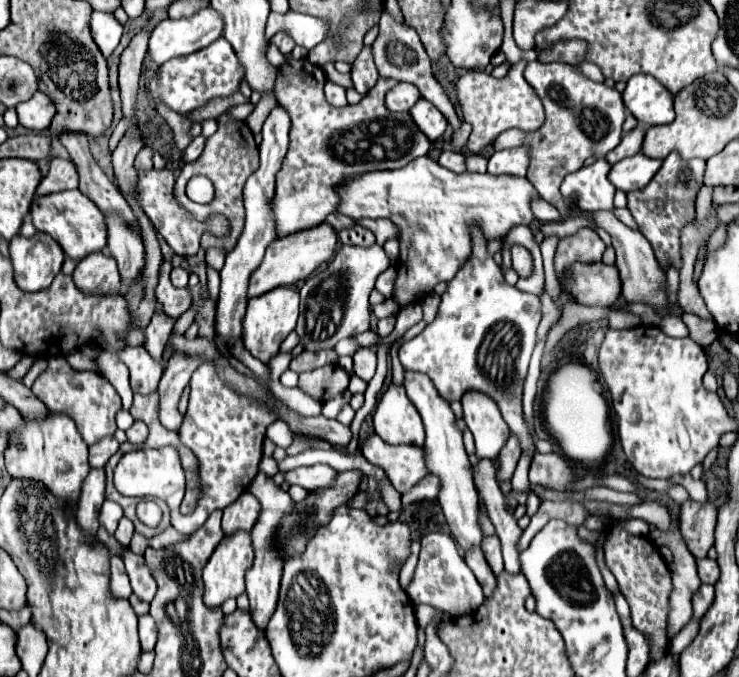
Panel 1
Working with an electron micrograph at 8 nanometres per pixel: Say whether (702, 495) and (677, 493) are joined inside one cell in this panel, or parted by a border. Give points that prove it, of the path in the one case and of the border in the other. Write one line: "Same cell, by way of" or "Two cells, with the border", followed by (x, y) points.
Two cells, with the border (675, 484), (682, 485), (684, 488), (686, 488), (688, 494), (690, 494), (691, 499)

